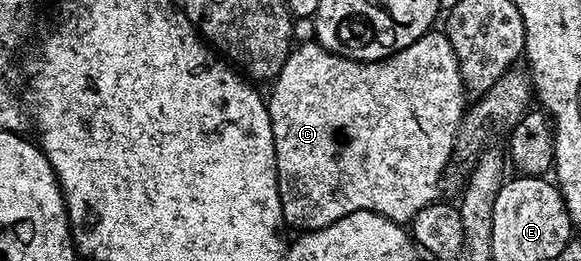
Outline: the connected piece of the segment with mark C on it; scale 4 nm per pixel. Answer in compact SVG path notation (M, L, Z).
M446 31L426 32L424 36L417 38L417 42L405 46L405 50L394 52L393 55L386 56L384 60L374 60L373 62L351 60L345 54L325 50L318 42L300 43L298 46L292 47L291 53L287 55L285 66L281 66L271 87L273 87L271 96L268 95L266 101L275 143L277 182L281 194L284 225L292 224L293 227L299 228L295 230L324 228L357 210L376 212L385 218L396 220L401 225L406 225L425 205L436 203L438 196L435 195L440 195L443 171L447 169L453 142L459 133L459 124L463 120L463 113L469 107L469 96L463 87L457 56L453 54L453 46L449 46Z

